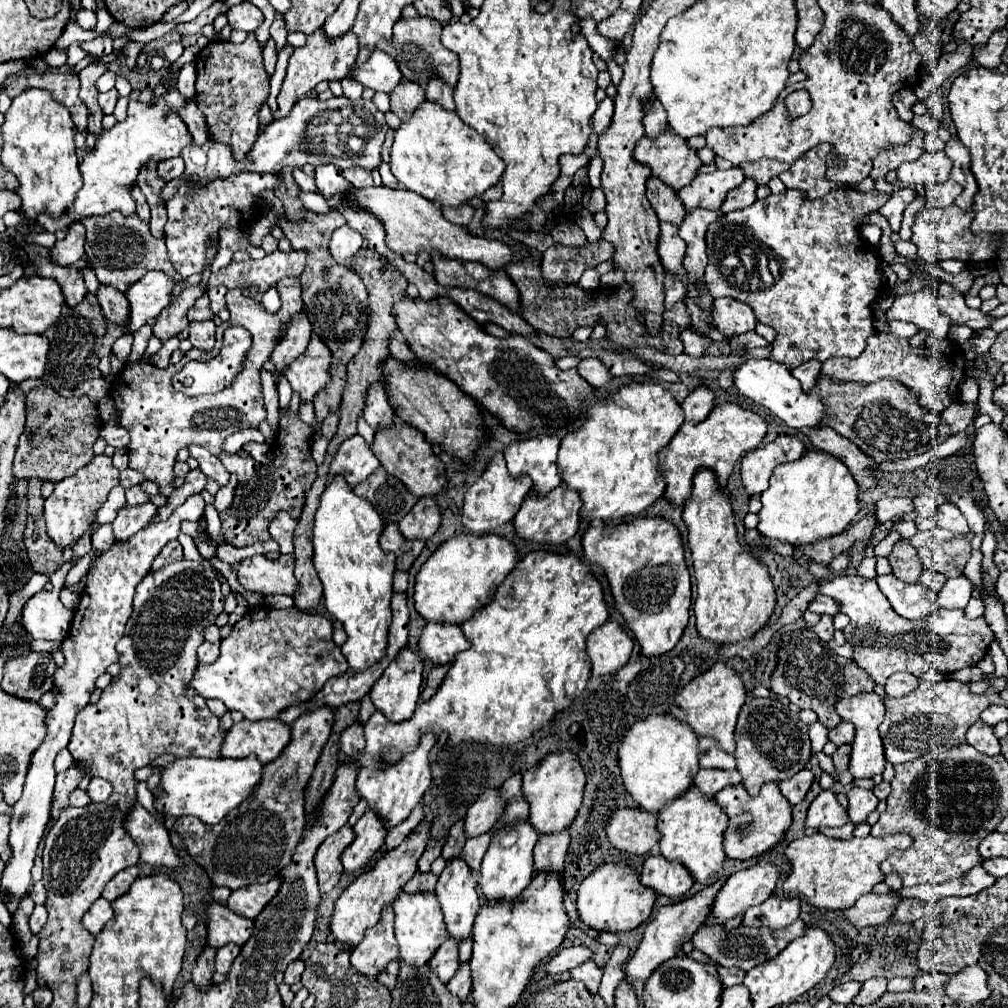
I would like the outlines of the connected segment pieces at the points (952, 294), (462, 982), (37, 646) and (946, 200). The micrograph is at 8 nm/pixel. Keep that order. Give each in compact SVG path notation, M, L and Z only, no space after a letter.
M940 281L938 284L937 303L944 310L944 314L950 318L950 324L964 324L972 330L990 326L992 318L988 314L968 308L964 302L964 296L960 292L956 292L952 285L944 281Z
M462 964L458 968L458 972L454 974L454 978L450 980L448 990L450 990L452 996L456 996L458 1000L464 1002L468 998L468 994L470 994L470 984L472 984L472 980L470 980L470 966Z
M33 640L29 648L31 651L36 652L55 652L61 650L60 641L44 641L44 640Z
M946 180L946 184L934 184L928 188L926 194L926 208L938 208L938 206L952 206L956 196L962 194L962 186L954 180Z

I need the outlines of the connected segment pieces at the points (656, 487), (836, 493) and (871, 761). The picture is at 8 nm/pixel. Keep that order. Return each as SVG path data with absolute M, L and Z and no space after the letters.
M630 384L614 394L606 404L594 404L588 412L586 424L578 432L568 434L558 452L558 470L562 482L566 488L576 490L584 502L580 508L580 520L588 524L594 518L618 520L644 514L664 492L664 480L656 470L658 452L668 446L682 422L682 408L660 384Z
M806 452L802 460L774 468L774 474L770 478L770 488L762 492L760 498L762 498L762 510L758 512L760 522L756 530L764 538L780 540L792 546L812 544L812 542L842 534L848 528L848 524L854 520L854 516L858 514L858 484L854 482L854 476L850 474L850 470L846 468L842 460L830 454L822 454L822 452Z
M870 692L866 696L852 696L846 700L838 700L836 704L838 714L842 720L848 720L856 726L856 738L852 742L852 754L850 754L850 774L854 780L858 778L872 778L876 774L884 772L886 766L886 756L884 756L884 746L878 734L878 726L884 720L884 704L878 694Z

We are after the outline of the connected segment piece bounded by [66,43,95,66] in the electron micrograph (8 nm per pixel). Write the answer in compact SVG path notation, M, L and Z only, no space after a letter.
M79 43L71 44L68 48L68 59L66 65L74 66L85 57L95 57L95 55L85 52Z

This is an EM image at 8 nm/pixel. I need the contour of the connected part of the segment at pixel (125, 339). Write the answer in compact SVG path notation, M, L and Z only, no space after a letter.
M122 334L116 342L114 342L114 352L116 356L123 362L131 352L132 347L132 334Z

